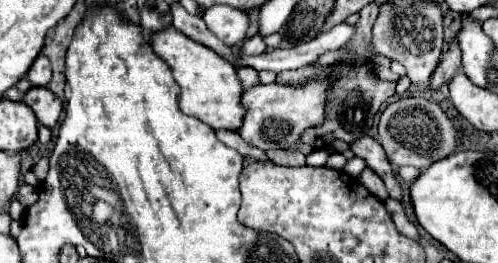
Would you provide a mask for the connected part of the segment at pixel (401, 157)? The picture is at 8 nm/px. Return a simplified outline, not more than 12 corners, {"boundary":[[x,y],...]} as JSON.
{"boundary":[[401,98],[381,114],[389,162],[447,158],[459,132],[439,104]]}

